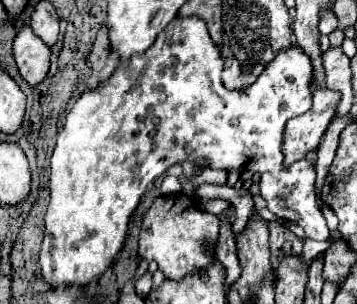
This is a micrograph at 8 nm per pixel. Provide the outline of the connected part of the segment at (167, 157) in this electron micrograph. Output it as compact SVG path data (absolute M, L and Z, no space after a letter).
M174 18L174 22L170 22L162 32L160 38L156 38L156 42L152 44L152 48L148 48L144 54L136 54L136 58L132 58L132 78L128 78L128 74L124 74L124 70L120 70L120 66L116 68L116 72L98 88L94 90L86 90L78 102L72 106L72 110L66 116L64 128L58 134L58 142L52 154L52 164L50 164L50 202L48 202L48 210L46 210L46 232L44 232L44 240L42 240L42 248L40 248L40 268L42 268L42 280L52 286L52 288L60 288L60 286L78 286L78 288L86 288L90 286L94 280L100 280L116 262L116 256L124 244L126 238L126 230L128 230L128 220L130 214L134 212L140 196L146 190L146 184L150 184L156 176L164 174L170 166L174 164L182 164L182 162L200 162L206 160L208 168L212 170L224 170L224 172L244 172L250 170L254 174L260 174L260 192L262 198L266 198L268 202L268 210L274 212L280 218L288 218L292 222L296 222L300 228L304 228L308 238L314 240L328 240L330 238L330 230L326 226L326 220L316 204L316 196L314 196L314 180L316 180L316 170L312 162L296 162L296 166L282 166L282 144L284 144L284 126L290 118L304 114L310 104L312 104L312 94L308 90L310 82L312 82L312 66L308 62L308 58L304 56L304 52L296 46L280 52L270 66L266 66L266 70L258 76L258 80L242 90L226 90L220 74L222 74L222 56L220 50L216 46L212 46L212 40L208 36L208 30L204 26L204 22L200 22L200 18Z

